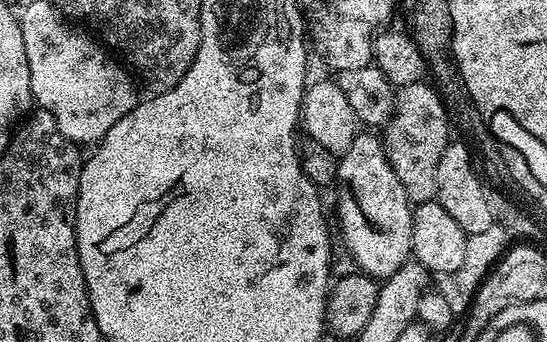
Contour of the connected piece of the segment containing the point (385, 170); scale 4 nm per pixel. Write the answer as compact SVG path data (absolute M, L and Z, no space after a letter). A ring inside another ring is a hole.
M368 130L357 131L350 150L339 157L337 166L340 201L336 212L340 215L343 247L353 256L353 262L363 275L387 278L401 271L412 256L412 210L398 174L384 153L384 141Z

